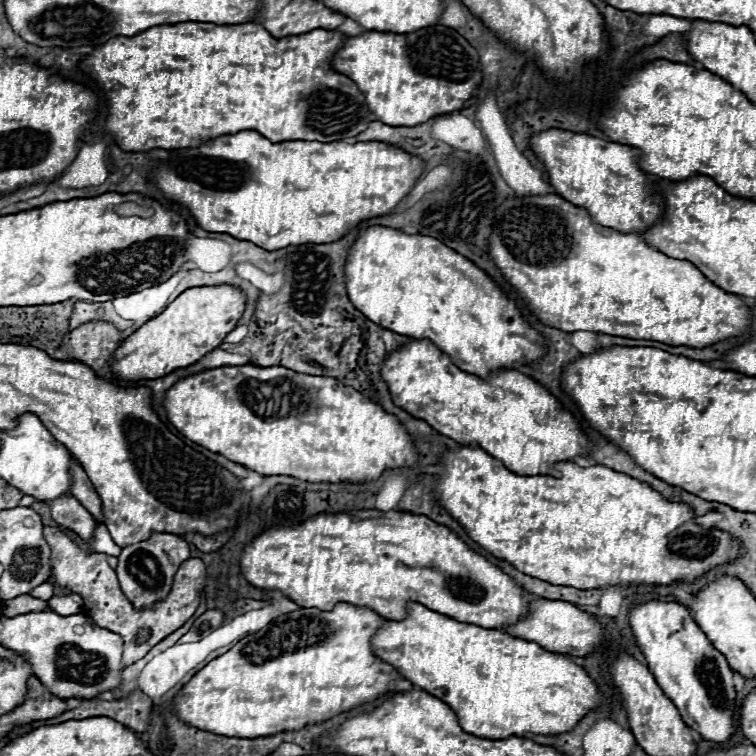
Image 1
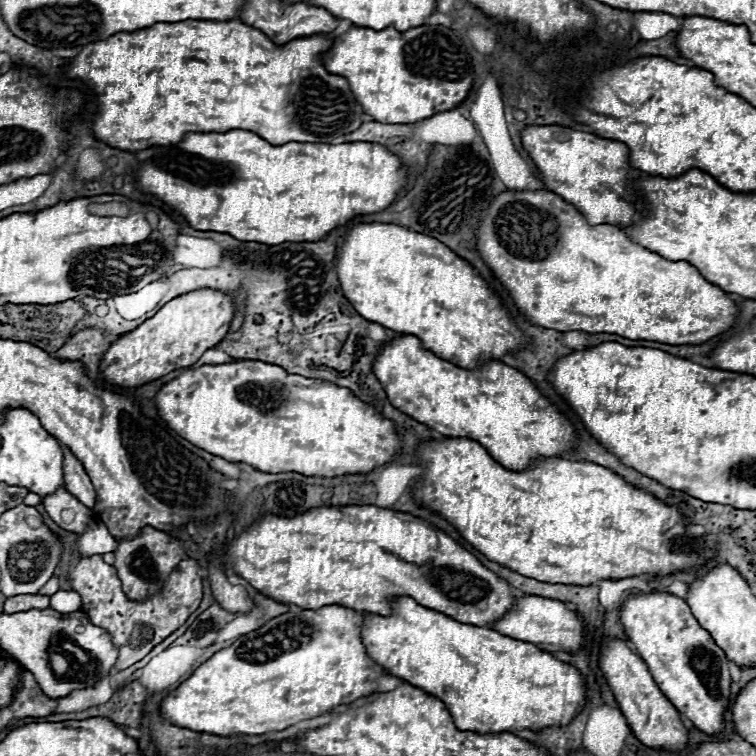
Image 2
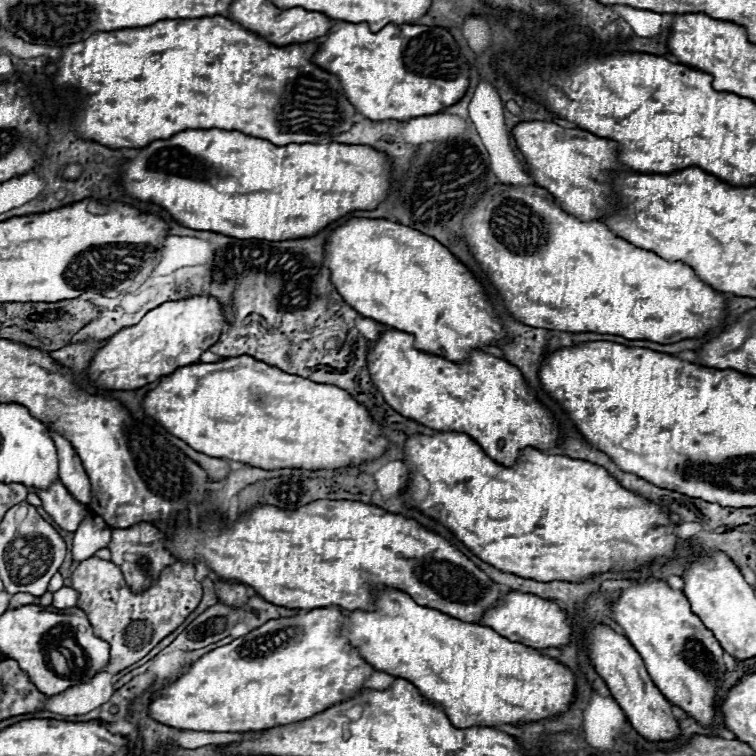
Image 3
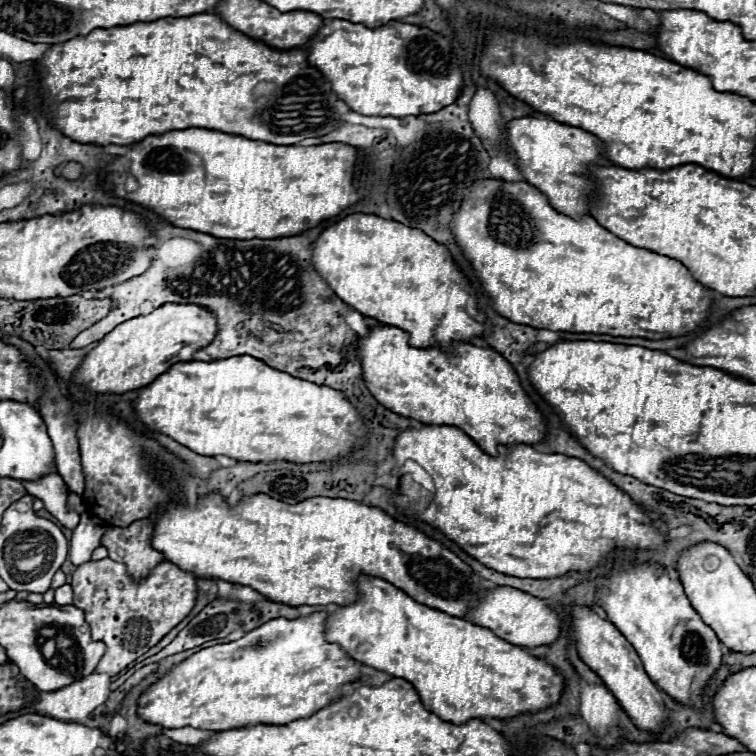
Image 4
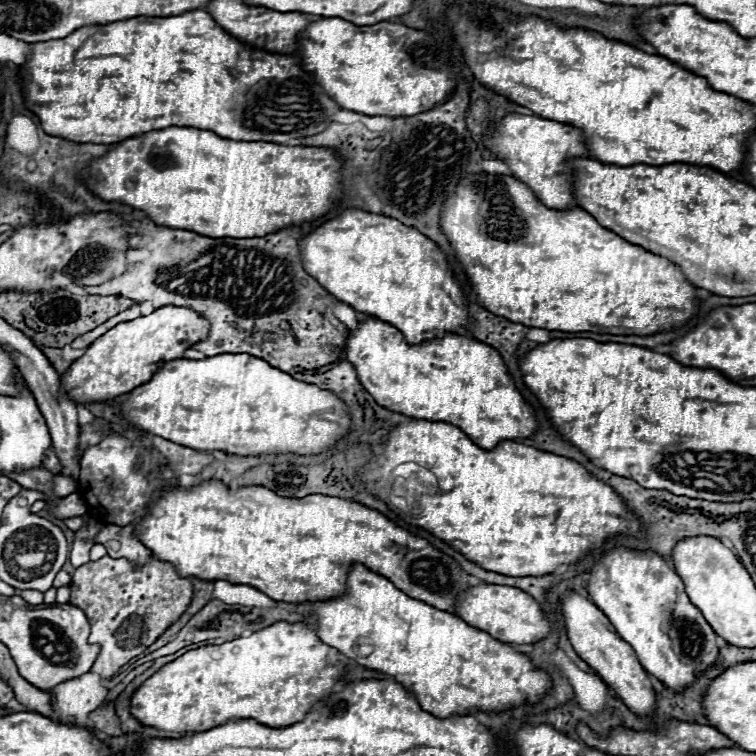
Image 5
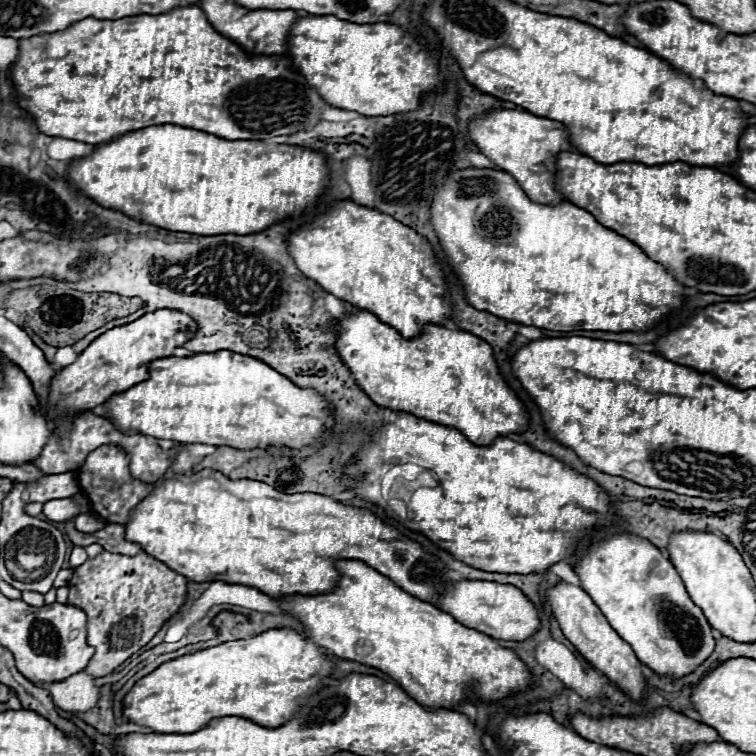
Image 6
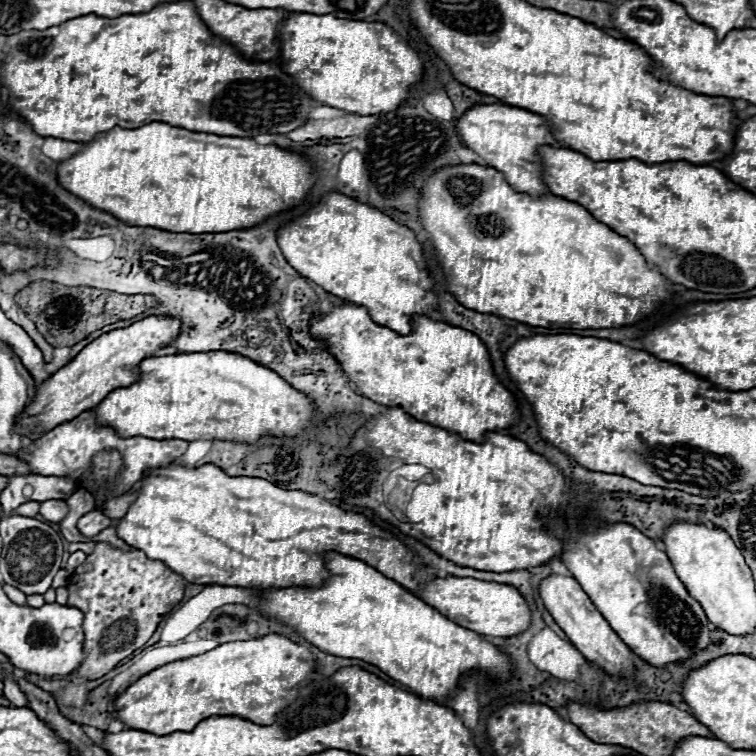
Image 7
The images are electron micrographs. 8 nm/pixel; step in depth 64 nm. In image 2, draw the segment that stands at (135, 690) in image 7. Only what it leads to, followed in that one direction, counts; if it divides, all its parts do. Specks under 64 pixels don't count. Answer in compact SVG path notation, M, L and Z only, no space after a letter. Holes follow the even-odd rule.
M324 606L320 610L286 612L272 618L262 628L240 636L232 646L218 650L206 662L202 662L174 692L160 702L160 714L170 724L196 732L218 736L264 734L284 730L302 720L322 716L340 704L350 704L358 698L370 696L376 692L374 680L384 676L386 670L366 656L360 640L362 616L364 612L344 606Z

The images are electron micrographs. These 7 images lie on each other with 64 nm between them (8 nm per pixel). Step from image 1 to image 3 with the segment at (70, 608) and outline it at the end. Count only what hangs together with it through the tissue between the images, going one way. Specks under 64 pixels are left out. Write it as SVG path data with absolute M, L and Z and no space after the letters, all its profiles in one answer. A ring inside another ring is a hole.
M62 586L60 590L54 592L52 606L56 606L56 608L72 608L72 606L76 606L76 600L78 600L78 594L70 586Z

